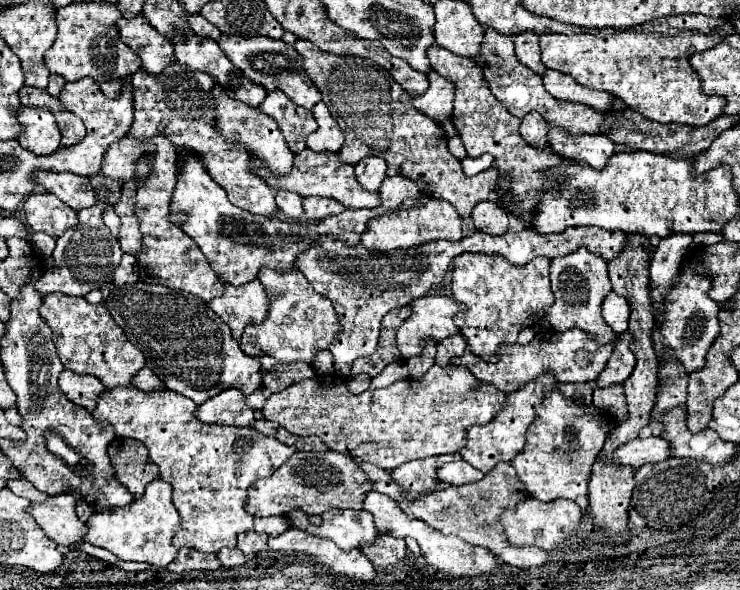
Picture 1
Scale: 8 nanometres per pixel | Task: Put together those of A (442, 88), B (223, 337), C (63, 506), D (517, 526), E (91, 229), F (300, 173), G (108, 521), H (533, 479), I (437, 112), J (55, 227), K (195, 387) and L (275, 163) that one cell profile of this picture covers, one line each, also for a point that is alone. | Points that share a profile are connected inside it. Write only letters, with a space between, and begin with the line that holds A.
A I
B K
C
D
E
F
G
H
J
L

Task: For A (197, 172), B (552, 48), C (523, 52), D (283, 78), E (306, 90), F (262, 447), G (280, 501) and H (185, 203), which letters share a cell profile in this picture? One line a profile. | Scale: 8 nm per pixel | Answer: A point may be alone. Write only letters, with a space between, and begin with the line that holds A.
A H
B
C
D E
F
G

